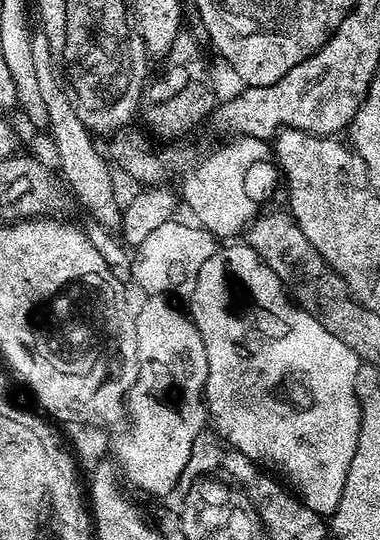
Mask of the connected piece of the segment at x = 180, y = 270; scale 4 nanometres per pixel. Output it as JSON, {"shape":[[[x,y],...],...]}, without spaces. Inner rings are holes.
{"shape":[[[180,219],[163,223],[163,227],[151,231],[141,245],[136,246],[133,257],[133,281],[145,295],[188,294],[197,281],[199,271],[207,259],[219,248],[218,238],[197,223],[184,225]]]}

